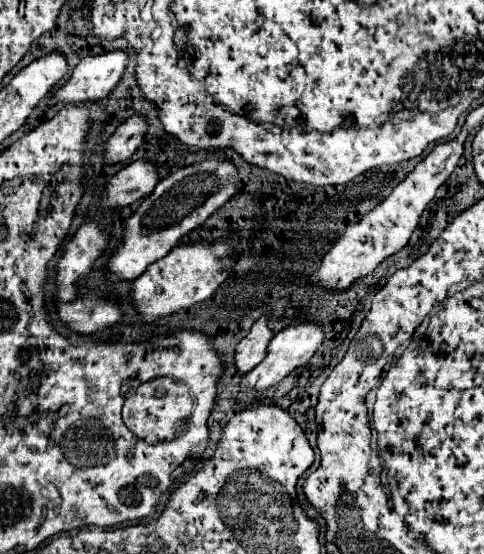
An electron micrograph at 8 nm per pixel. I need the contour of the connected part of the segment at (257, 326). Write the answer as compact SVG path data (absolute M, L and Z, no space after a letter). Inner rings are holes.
M264 313L250 329L250 333L236 345L236 367L242 373L248 373L252 367L256 367L266 353L268 341L274 337L274 331L270 329L272 313Z

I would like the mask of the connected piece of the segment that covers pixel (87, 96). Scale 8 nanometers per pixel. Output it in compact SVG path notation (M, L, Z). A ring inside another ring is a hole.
M108 51L80 59L70 81L56 91L50 105L98 101L102 97L108 97L108 93L122 79L128 61L128 53L124 51Z

